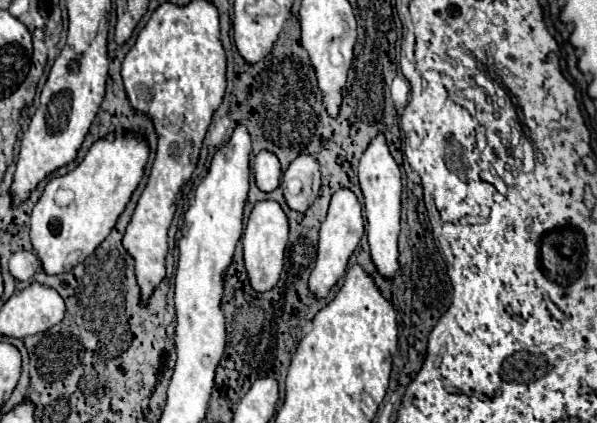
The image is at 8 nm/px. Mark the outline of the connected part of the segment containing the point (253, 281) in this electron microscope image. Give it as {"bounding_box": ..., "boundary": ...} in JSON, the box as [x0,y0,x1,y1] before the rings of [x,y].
{"bounding_box":[242,201,288,293],"boundary":[[[260,201],[254,205],[250,219],[246,223],[242,243],[244,243],[244,267],[248,273],[250,287],[258,293],[270,291],[276,287],[282,272],[284,249],[288,241],[288,219],[278,203],[274,201]]]}

